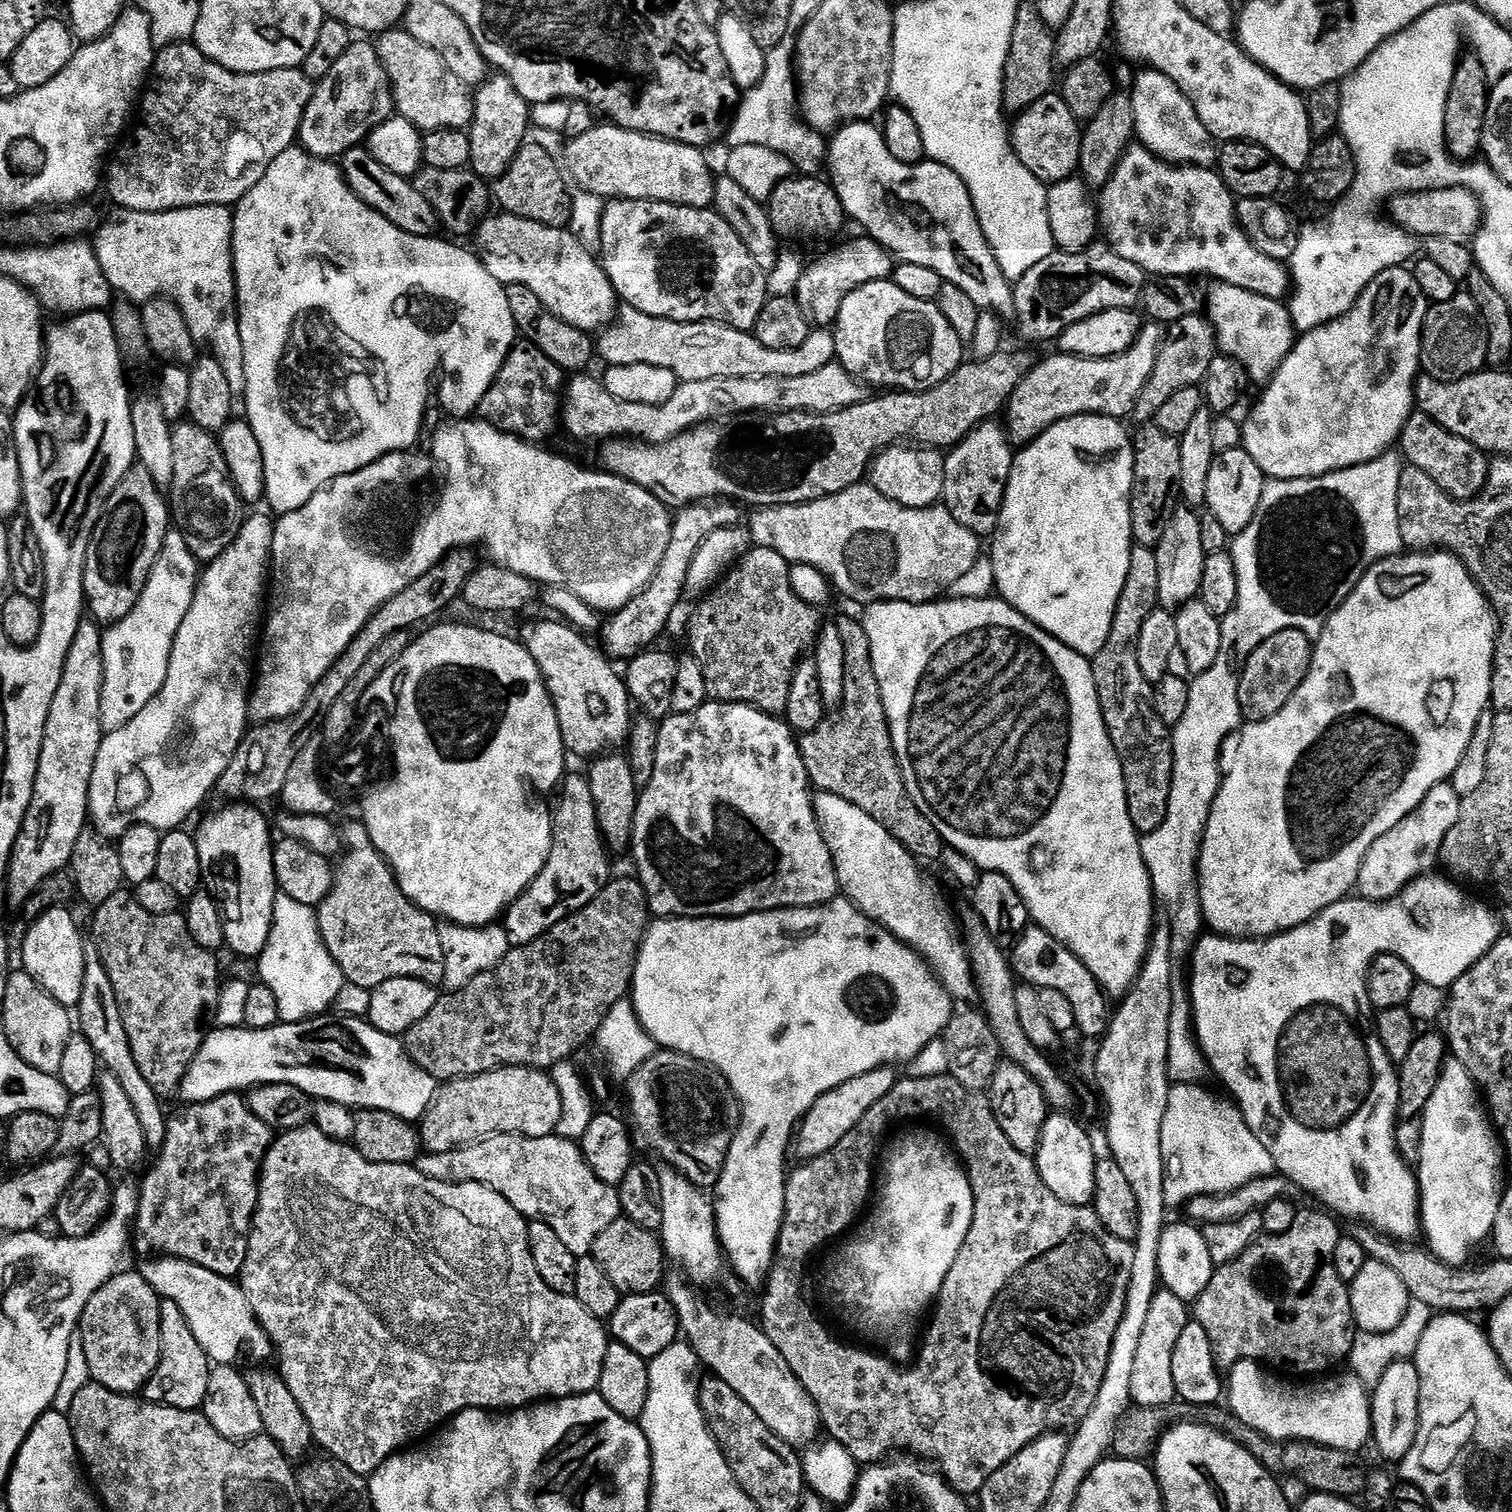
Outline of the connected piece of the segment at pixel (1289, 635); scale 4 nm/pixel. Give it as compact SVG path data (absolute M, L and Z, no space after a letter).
M1278 630L1266 642L1262 642L1243 661L1240 669L1240 685L1238 686L1238 702L1241 717L1247 723L1262 722L1266 718L1274 718L1290 698L1302 686L1306 674L1312 665L1314 641L1302 630Z

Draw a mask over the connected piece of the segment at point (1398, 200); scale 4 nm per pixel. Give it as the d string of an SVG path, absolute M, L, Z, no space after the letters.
M1467 186L1435 188L1429 192L1400 192L1387 201L1386 207L1392 215L1391 223L1397 228L1405 228L1417 238L1437 236L1468 242L1475 237L1482 219L1477 193Z

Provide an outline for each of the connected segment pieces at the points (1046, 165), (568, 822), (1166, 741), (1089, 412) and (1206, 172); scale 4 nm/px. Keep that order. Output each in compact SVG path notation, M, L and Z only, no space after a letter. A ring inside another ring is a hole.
M1049 94L1038 98L1038 102L1025 108L1011 121L1010 135L1012 149L1018 154L1022 166L1026 166L1026 170L1030 170L1030 174L1034 174L1034 178L1038 178L1045 186L1060 183L1077 175L1082 146L1082 124L1070 110L1070 106L1066 106L1063 95Z
M571 776L563 781L564 801L554 812L552 853L546 866L536 876L534 890L516 899L503 917L502 927L508 932L513 945L534 942L558 926L558 922L566 919L571 912L583 912L587 904L594 902L602 885L609 879L608 860L604 857L606 844L593 812L588 780Z
M1136 546L1130 558L1130 574L1114 614L1110 638L1094 658L1096 689L1104 711L1104 721L1112 744L1124 763L1124 781L1130 818L1137 832L1147 834L1166 822L1166 810L1172 789L1172 732L1162 722L1156 709L1153 685L1149 684L1142 666L1138 666L1138 638L1142 626L1160 604L1158 594L1158 558L1148 546Z
M1155 322L1141 327L1132 348L1117 356L1101 360L1087 360L1081 356L1055 354L1044 360L1032 373L1025 375L1008 400L1007 431L1016 442L1033 440L1050 426L1075 416L1115 416L1124 418L1136 408L1148 379L1158 368L1158 361L1165 343L1165 329Z
M1136 142L1120 159L1106 186L1099 189L1099 227L1103 235L1108 235L1105 236L1107 243L1111 244L1114 251L1153 277L1213 276L1211 279L1221 284L1238 286L1247 292L1283 301L1290 292L1289 269L1281 261L1266 258L1266 254L1252 245L1236 223L1236 201L1237 197L1232 195L1219 171L1164 159L1156 156L1143 143Z

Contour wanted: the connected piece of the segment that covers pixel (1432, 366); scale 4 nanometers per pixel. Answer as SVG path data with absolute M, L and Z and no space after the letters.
M1457 294L1450 302L1432 304L1424 319L1424 337L1420 343L1420 367L1423 375L1449 384L1485 371L1488 359L1486 317L1470 294Z

